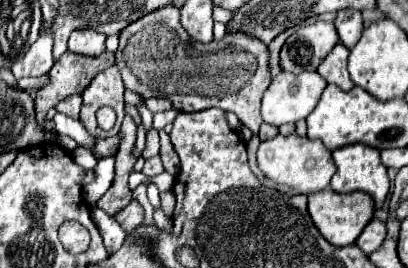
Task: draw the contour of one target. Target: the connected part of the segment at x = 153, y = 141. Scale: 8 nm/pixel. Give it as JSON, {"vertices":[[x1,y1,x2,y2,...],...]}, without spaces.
{"vertices":[[150,129,148,135,146,135,146,147,144,147,144,151,142,151,142,157,144,157,144,159,150,159,150,157,158,155,158,151,160,151,158,131,156,131,156,129]]}

